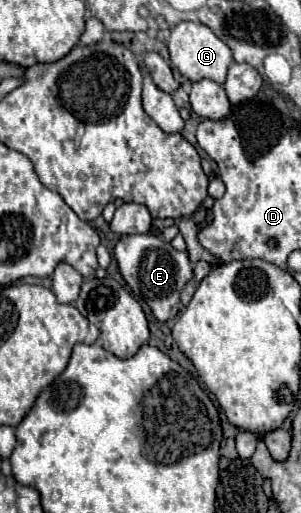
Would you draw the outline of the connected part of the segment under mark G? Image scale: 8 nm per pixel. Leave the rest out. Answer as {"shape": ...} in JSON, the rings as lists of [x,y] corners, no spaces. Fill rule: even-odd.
{"shape":[[[183,21],[171,29],[171,37],[167,41],[169,53],[171,53],[171,63],[179,69],[179,73],[189,79],[189,81],[201,81],[201,79],[211,79],[219,85],[225,83],[227,69],[233,63],[233,53],[231,49],[203,23],[193,23],[193,21]]]}

